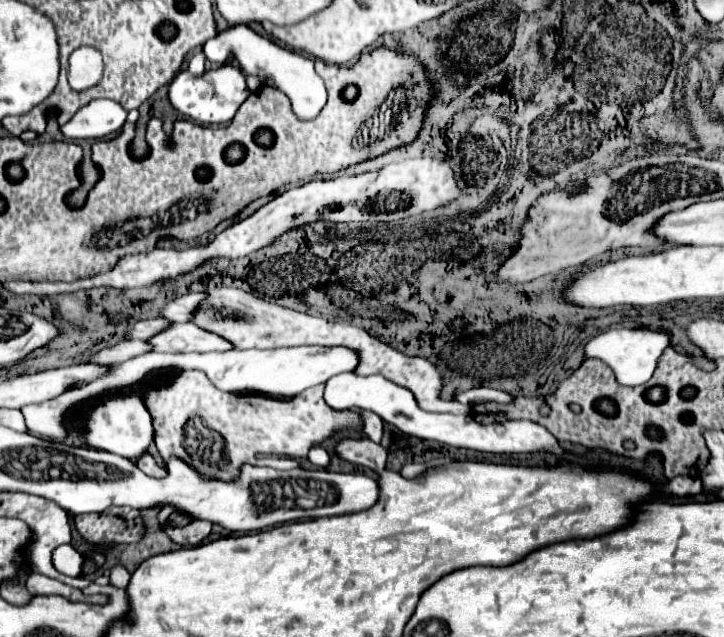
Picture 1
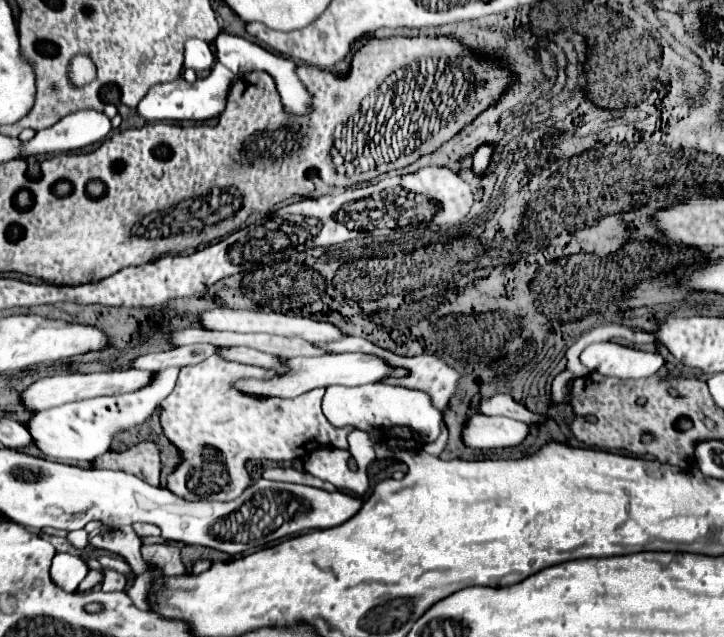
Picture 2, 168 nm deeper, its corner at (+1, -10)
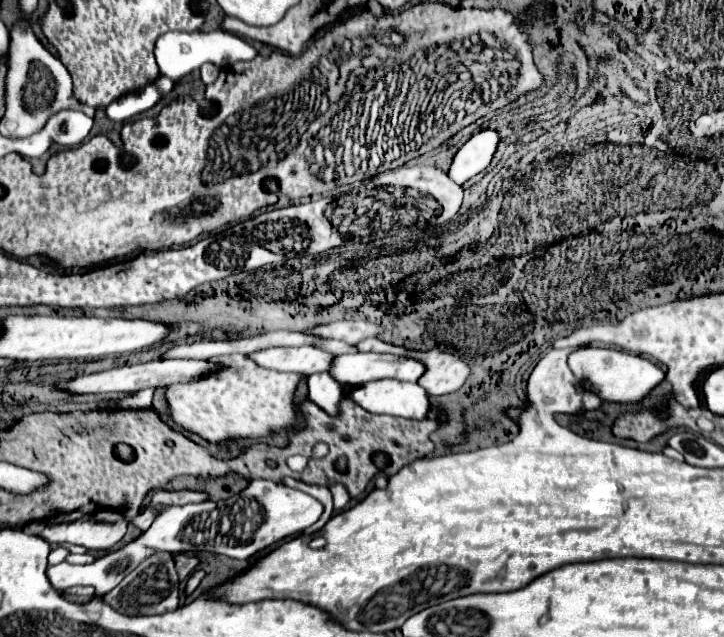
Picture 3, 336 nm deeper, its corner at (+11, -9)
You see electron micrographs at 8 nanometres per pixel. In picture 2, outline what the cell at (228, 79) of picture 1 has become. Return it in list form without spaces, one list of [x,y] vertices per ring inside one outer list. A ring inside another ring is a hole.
[[[216,64],[212,68],[210,76],[200,78],[194,84],[188,84],[186,80],[182,80],[182,76],[178,80],[174,80],[174,82],[156,84],[138,102],[136,112],[144,120],[208,120],[208,118],[216,118],[226,106],[228,88],[230,88],[234,78],[236,76],[228,68],[224,68],[222,64]]]

